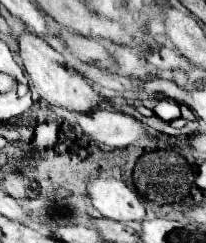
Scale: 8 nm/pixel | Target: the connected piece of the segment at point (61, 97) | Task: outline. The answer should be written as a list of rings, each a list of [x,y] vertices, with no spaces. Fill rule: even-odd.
[[[23,29],[21,35],[19,35],[19,53],[21,53],[21,59],[23,59],[25,71],[31,77],[33,87],[49,105],[69,109],[69,111],[77,111],[77,113],[89,113],[89,111],[95,111],[101,105],[103,97],[93,89],[93,85],[85,77],[81,77],[73,67],[69,67],[65,57],[61,53],[57,53],[41,37],[29,35],[29,31]]]

